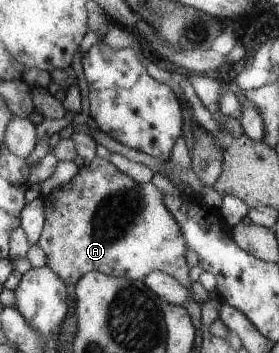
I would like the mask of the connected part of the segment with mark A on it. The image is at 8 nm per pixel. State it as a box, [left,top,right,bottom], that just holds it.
[37,156,190,289]

